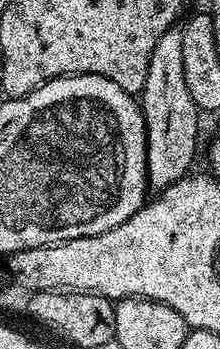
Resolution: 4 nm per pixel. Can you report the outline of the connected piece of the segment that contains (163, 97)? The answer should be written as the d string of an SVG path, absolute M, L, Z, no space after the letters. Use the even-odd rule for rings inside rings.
M180 27L168 28L151 52L147 68L147 82L139 93L141 113L145 119L145 178L153 190L169 188L190 175L197 156L197 139L201 136L202 113L195 106L195 98L187 91L183 78L183 34Z

